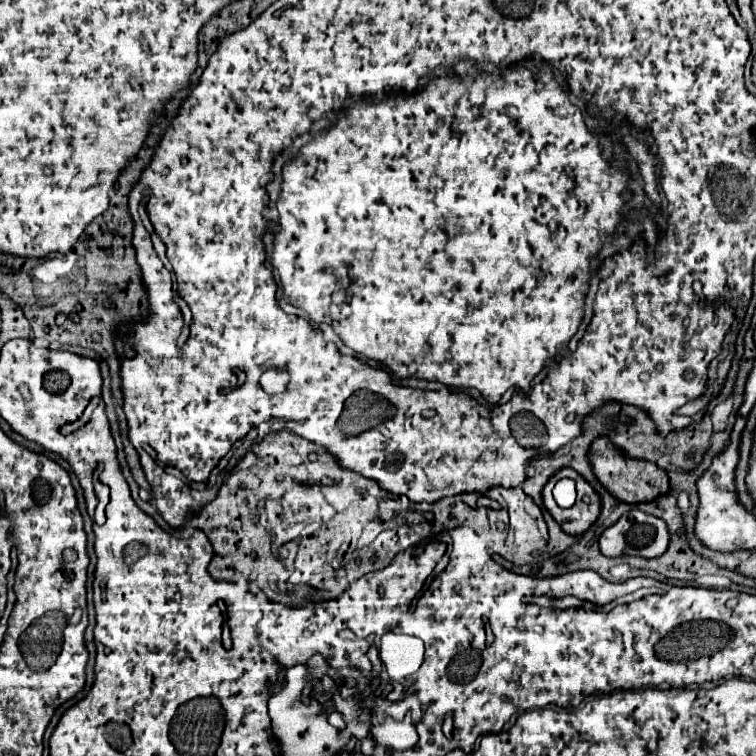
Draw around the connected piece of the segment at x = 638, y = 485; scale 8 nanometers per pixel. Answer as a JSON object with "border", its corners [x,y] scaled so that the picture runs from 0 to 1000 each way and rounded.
{"border":[[[804,575],[791,578],[783,586],[780,594],[780,612],[786,618],[788,631],[794,634],[794,639],[820,663],[825,665],[854,665],[854,663],[865,663],[873,655],[884,655],[886,652],[886,634],[881,631],[881,623],[873,620],[868,612],[860,610],[849,610],[849,607],[831,607],[825,604],[807,583]]]}

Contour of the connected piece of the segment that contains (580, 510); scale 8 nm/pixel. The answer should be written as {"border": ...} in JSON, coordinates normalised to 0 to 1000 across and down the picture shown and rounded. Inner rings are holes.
{"border":[[[749,618],[749,620],[741,620],[720,644],[717,649],[717,657],[720,657],[720,668],[722,673],[730,679],[730,684],[735,687],[735,692],[751,705],[751,708],[770,708],[775,705],[775,700],[780,700],[780,694],[786,694],[786,689],[791,687],[791,679],[794,679],[794,671],[796,665],[791,663],[791,652],[786,652],[786,647],[780,644],[780,639],[765,628],[759,620]],[[746,631],[754,631],[762,636],[762,647],[765,647],[765,660],[759,665],[759,671],[754,673],[741,673],[730,657],[730,647],[733,642],[746,634]],[[778,655],[780,657],[780,668],[775,668],[770,663],[770,657]]]}

